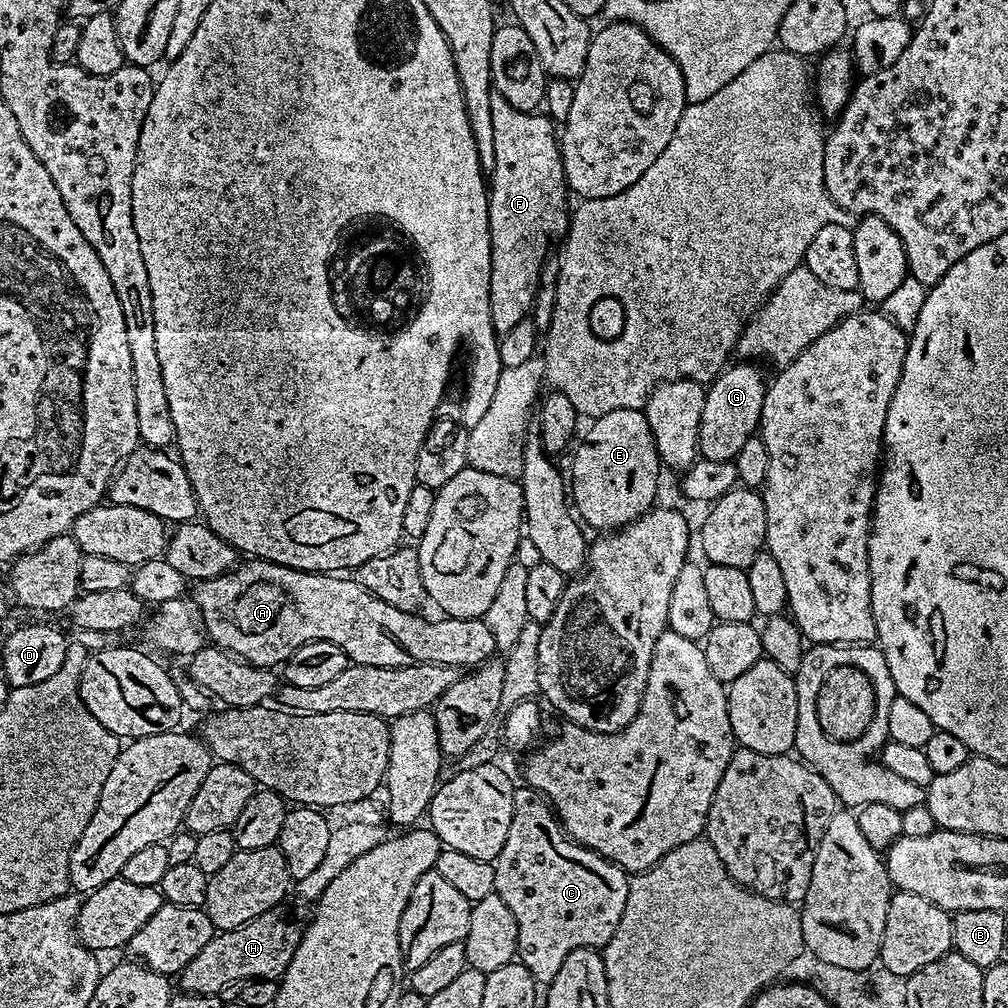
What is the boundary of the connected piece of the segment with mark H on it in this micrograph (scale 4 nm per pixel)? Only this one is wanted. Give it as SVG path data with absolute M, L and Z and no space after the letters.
M273 910L229 932L217 931L179 973L179 987L190 994L219 997L230 982L239 980L274 980L283 977L294 950L298 950L302 924L284 910Z

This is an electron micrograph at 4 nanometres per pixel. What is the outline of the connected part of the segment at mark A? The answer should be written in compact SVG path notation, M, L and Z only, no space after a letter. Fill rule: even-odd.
M248 558L245 561L245 564L244 561L237 563L232 571L215 576L201 587L204 589L200 592L198 615L207 639L215 647L240 657L247 664L275 669L288 661L294 650L315 640L334 642L334 646L338 646L348 655L351 663L383 668L442 664L457 670L471 670L477 664L484 664L497 655L494 635L483 618L475 620L449 616L439 618L440 620L427 620L424 614L398 610L398 606L382 602L382 598L370 594L355 578L343 580L345 577L340 574L303 572L259 558Z

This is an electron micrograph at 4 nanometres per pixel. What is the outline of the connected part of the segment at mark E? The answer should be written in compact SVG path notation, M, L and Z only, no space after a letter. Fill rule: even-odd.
M639 408L610 410L610 414L597 416L589 424L592 425L584 441L582 436L575 445L572 476L570 472L570 500L579 519L589 529L623 528L657 503L656 491L660 488L662 465L654 434Z

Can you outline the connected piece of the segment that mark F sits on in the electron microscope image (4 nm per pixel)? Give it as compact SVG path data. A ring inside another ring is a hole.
M495 91L490 94L490 115L494 121L494 166L490 170L488 194L488 225L492 243L490 314L494 330L503 334L514 330L518 322L529 319L533 311L536 293L540 291L540 274L550 260L548 236L564 238L568 235L570 189L564 178L558 128L547 115L514 110L514 106Z

